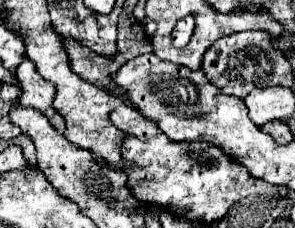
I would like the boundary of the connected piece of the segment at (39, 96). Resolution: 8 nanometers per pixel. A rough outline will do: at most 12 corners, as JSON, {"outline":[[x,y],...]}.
{"outline":[[25,58],[17,66],[19,106],[43,112],[63,134],[65,120],[51,104],[55,86]]}

